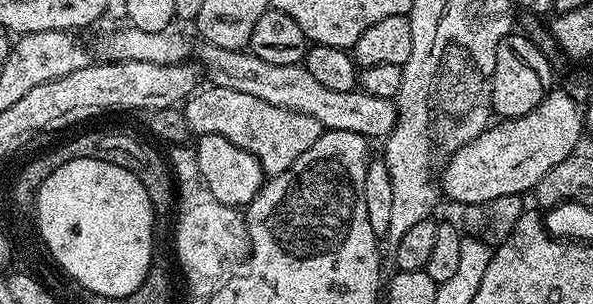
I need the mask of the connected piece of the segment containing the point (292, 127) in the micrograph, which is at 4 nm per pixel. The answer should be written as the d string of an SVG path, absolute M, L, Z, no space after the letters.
M212 84L198 89L184 103L183 115L194 135L214 134L231 140L239 148L251 152L255 160L264 168L266 175L282 174L319 140L323 132L319 120L307 116L303 112L291 112L287 108L279 108L275 104L267 104L267 100L259 100L259 96L247 96L247 92L235 92L231 88L223 88Z

